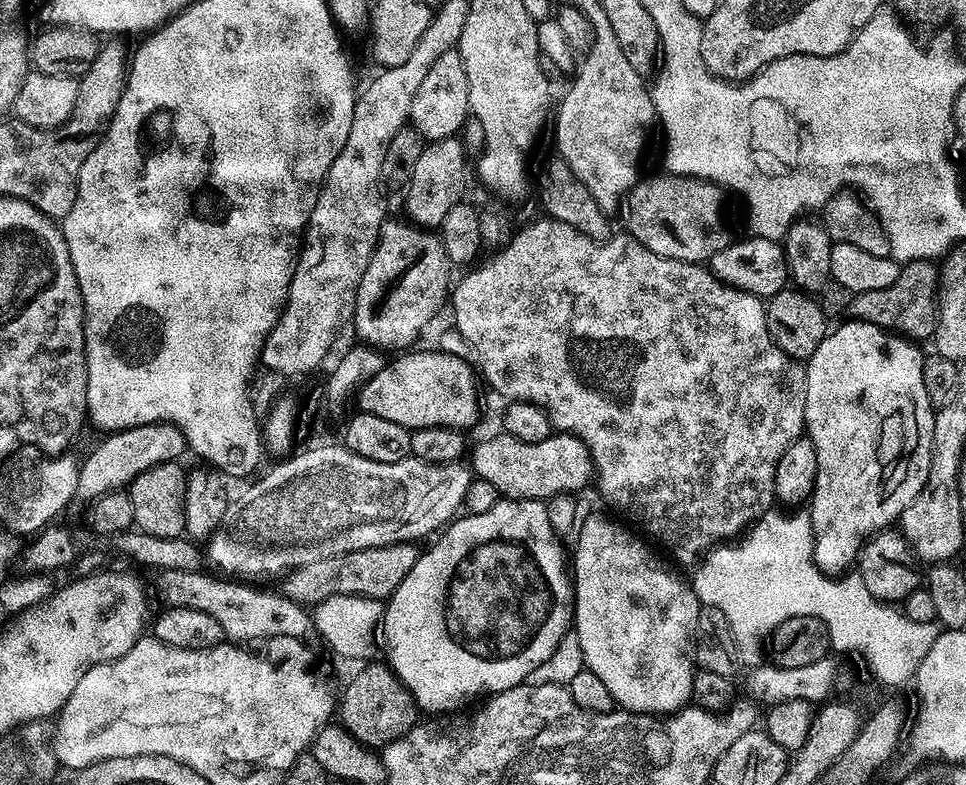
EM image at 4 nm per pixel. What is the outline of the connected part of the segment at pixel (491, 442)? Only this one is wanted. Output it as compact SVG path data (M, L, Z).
M507 434L488 436L471 445L470 468L479 479L491 482L501 497L510 500L539 500L547 502L551 496L580 494L594 476L588 448L571 434L553 434L542 442L518 442Z

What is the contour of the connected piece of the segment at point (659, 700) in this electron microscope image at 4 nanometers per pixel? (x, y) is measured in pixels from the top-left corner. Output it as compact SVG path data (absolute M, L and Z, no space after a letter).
M604 516L583 520L584 517L575 533L576 557L571 557L570 572L574 577L574 638L582 646L584 667L598 674L621 709L641 714L675 714L692 700L694 629L702 607L696 591L691 583L683 584L666 569L652 564L652 556L639 535L631 536L622 525Z

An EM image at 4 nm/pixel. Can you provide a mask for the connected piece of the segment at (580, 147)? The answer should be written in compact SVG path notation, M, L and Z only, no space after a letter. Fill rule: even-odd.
M608 42L604 48L604 56L598 57L596 64L604 71L604 77L590 81L588 88L570 89L560 104L560 117L556 120L555 151L568 163L570 170L574 170L578 178L582 178L586 190L594 194L594 202L598 202L604 212L615 214L619 208L621 211L622 201L632 191L637 180L641 179L640 155L648 144L648 131L651 130L652 124L654 128L658 117L645 77L640 76L638 70L630 66L630 62L626 62L622 46Z

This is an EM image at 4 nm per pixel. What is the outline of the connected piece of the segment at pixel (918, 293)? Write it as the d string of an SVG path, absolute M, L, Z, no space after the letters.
M911 260L903 265L886 290L866 290L855 293L846 305L854 320L865 320L885 332L905 337L913 342L931 341L936 335L938 319L938 268L930 260Z

